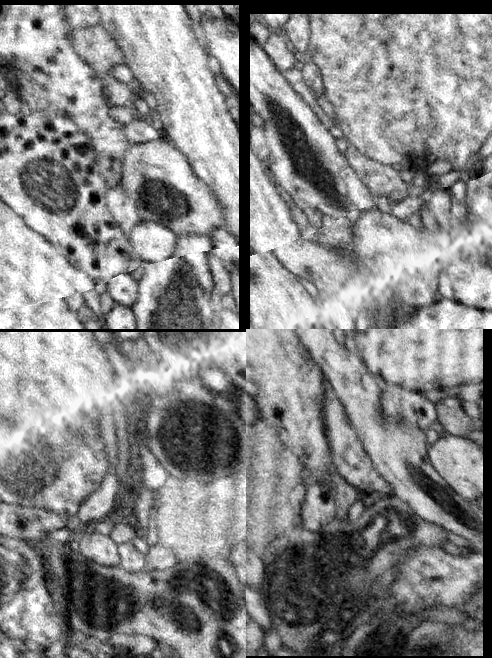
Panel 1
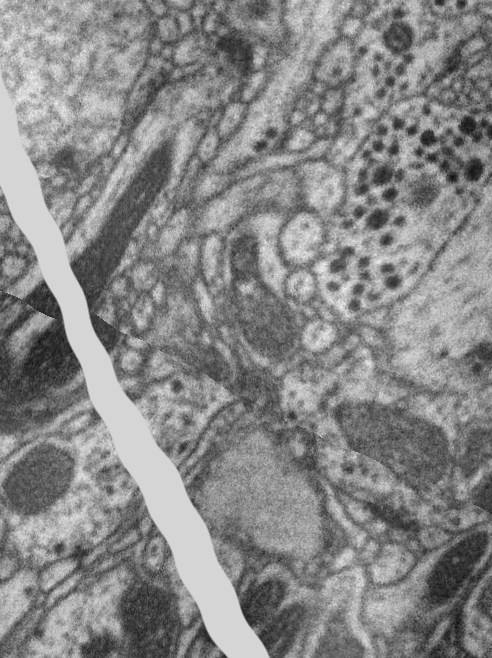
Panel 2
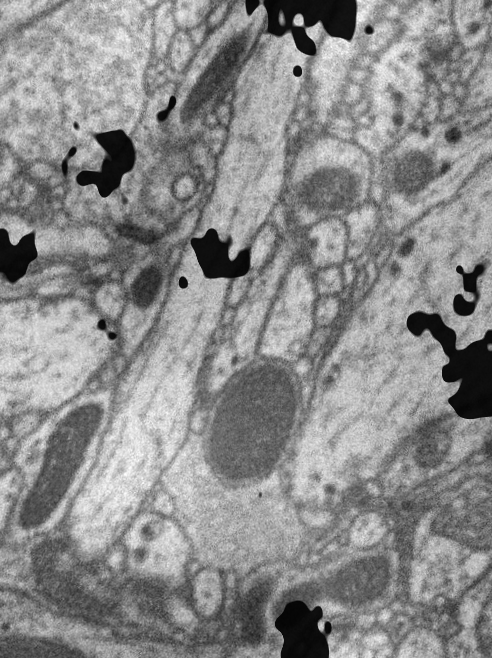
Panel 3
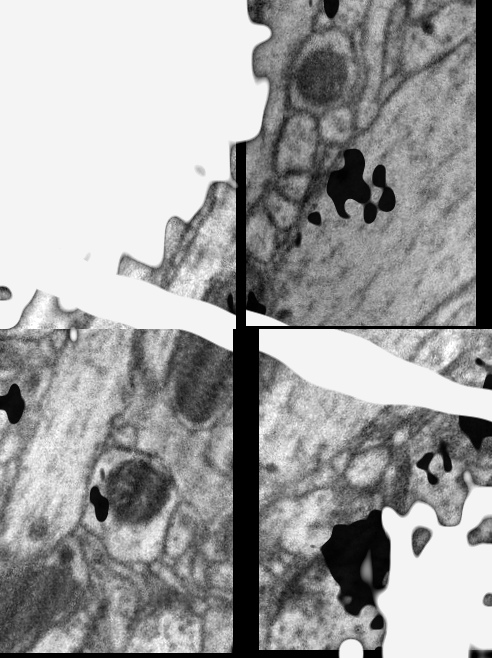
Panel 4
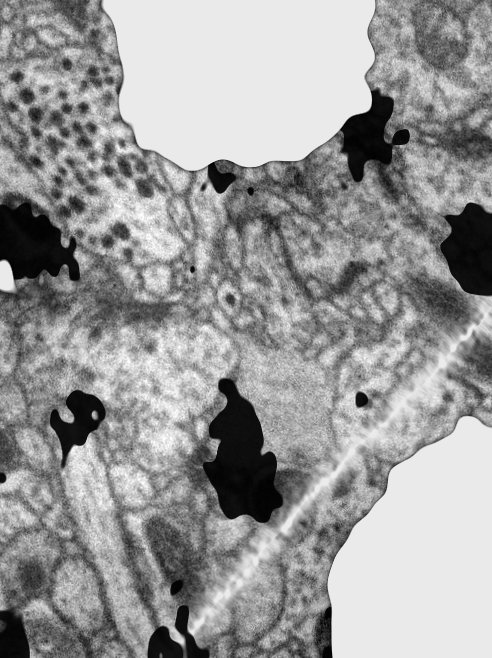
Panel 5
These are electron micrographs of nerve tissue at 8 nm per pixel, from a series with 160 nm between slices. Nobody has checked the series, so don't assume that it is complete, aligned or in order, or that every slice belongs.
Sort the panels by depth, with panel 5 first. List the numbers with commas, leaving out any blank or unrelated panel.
5, 2, 1, 3, 4

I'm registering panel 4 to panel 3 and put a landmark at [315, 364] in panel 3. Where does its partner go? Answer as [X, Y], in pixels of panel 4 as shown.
[287, 267]

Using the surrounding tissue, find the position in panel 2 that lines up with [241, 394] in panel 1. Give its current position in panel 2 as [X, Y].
[251, 418]

